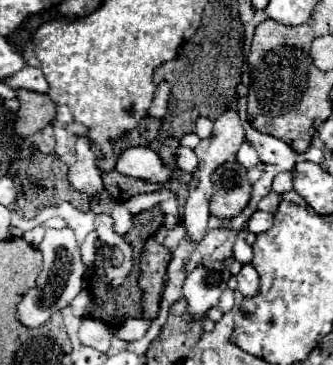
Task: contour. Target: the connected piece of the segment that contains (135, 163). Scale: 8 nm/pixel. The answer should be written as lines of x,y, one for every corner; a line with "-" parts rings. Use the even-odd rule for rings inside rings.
127,147
115,157
115,171
127,177
163,183
171,177
171,169
149,147

